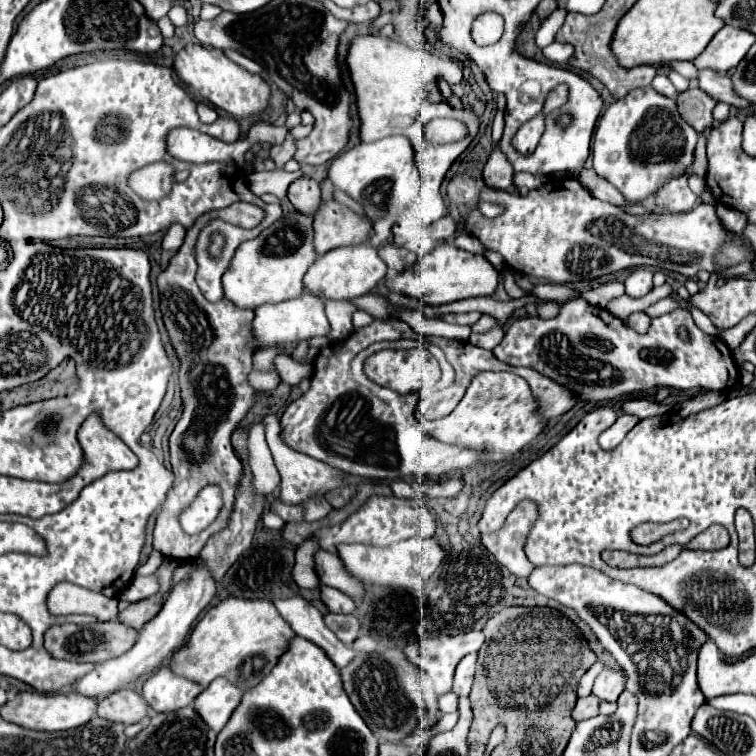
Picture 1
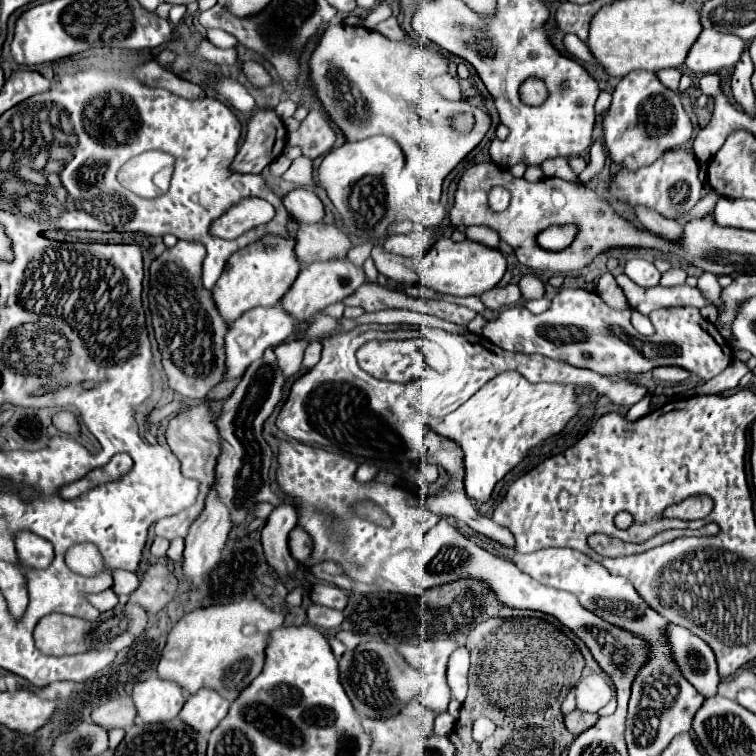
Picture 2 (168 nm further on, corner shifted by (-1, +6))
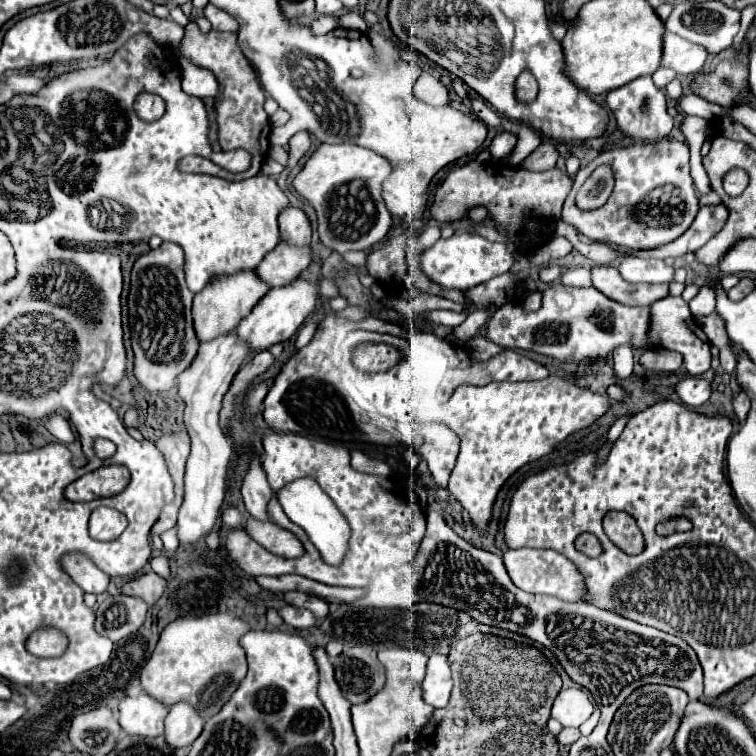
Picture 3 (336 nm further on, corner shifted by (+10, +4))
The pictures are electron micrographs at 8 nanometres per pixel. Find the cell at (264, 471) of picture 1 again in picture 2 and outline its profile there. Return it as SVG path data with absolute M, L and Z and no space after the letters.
M292 339L292 341L284 341L280 343L274 353L278 357L278 365L280 365L280 371L284 373L284 379L290 379L294 377L296 373L300 373L300 365L302 365L302 357L304 357L304 351L306 347L310 345L312 341L308 339Z

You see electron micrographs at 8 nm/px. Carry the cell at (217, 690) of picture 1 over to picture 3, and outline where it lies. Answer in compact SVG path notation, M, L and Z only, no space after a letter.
M177 703L169 709L165 719L165 741L171 747L191 747L191 743L201 735L205 719L193 711L187 703Z

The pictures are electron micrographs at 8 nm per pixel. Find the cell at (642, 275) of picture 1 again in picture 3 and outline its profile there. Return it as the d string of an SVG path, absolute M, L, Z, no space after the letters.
M623 257L619 271L629 283L671 283L675 277L675 267L667 265L661 259L641 259L641 257Z

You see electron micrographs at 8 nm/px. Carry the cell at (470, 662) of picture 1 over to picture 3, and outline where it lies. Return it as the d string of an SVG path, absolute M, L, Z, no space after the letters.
M431 655L423 679L423 701L431 707L445 707L451 695L451 671L445 655Z

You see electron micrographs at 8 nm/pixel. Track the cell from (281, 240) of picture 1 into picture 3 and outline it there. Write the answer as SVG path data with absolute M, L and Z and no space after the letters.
M243 271L231 277L215 277L213 281L209 281L207 287L199 291L193 299L193 329L197 333L199 343L205 343L235 331L239 321L245 315L249 315L249 311L267 291L269 287L265 287L265 283L261 283L253 271Z

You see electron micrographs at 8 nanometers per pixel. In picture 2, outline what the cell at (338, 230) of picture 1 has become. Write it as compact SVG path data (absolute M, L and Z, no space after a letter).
M300 225L296 233L296 255L302 265L344 257L352 249L350 237L336 225Z

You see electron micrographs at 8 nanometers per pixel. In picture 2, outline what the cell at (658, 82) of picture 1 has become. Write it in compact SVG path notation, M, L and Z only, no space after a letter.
M660 69L660 73L656 73L658 79L672 91L678 91L678 81L682 77L680 69Z

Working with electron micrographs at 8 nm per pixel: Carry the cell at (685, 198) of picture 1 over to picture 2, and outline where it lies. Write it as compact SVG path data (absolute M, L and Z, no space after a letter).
M674 149L668 151L660 161L638 169L636 173L628 173L624 169L618 171L614 177L610 189L618 199L626 199L628 205L648 205L662 213L668 219L674 219L676 215L688 211L696 205L696 201L702 197L702 183L698 179L698 161L694 157L692 149Z

